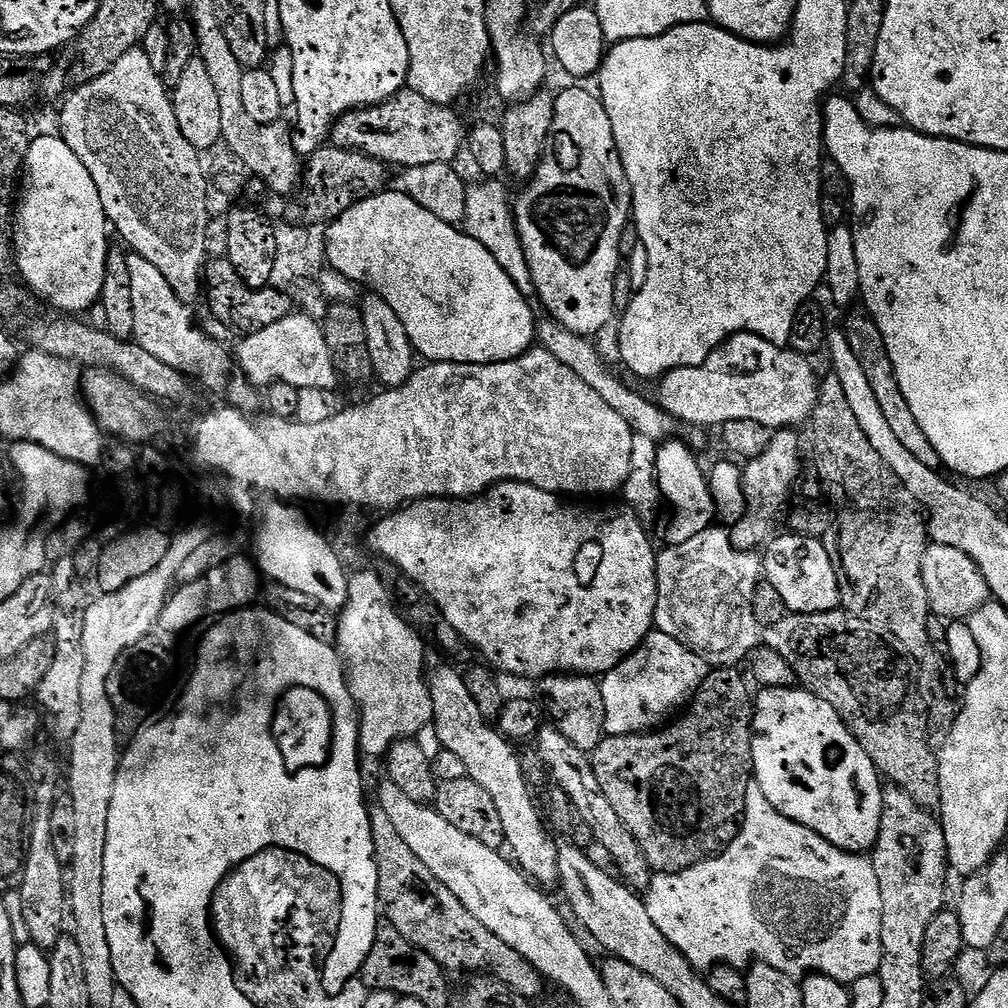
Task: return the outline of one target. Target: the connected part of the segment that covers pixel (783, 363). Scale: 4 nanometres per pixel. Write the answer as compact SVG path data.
M738 332L729 335L719 348L713 350L710 358L706 358L706 362L689 368L675 368L659 377L655 385L657 388L654 400L676 421L684 423L685 420L686 423L696 424L692 426L699 426L704 430L709 430L715 424L716 427L722 426L731 420L762 422L762 426L773 430L792 430L800 426L796 424L803 420L804 423L811 421L812 411L816 409L820 397L820 380L812 369L812 363L809 357L793 352L787 346L764 340L754 332Z

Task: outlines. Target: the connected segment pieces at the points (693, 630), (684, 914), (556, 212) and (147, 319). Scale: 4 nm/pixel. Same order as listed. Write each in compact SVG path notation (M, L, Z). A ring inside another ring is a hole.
M719 526L702 530L690 542L670 544L659 549L656 557L656 623L655 631L670 634L682 646L704 657L712 666L740 666L762 644L762 625L754 618L754 590L762 579L762 560L752 550L736 548L732 537Z
M755 782L746 790L746 806L740 832L728 843L727 848L723 852L703 860L701 864L695 864L681 872L653 875L652 883L646 889L646 903L650 918L654 918L654 926L658 926L658 930L662 930L664 937L697 970L711 970L717 966L744 970L753 962L759 962L774 966L774 970L782 970L793 978L800 978L808 973L820 973L839 980L845 986L851 985L852 981L858 978L877 975L880 971L880 963L882 962L882 890L878 886L878 874L874 874L871 859L864 854L844 852L838 846L826 842L826 838L822 838L814 830L786 818L778 810L774 810L774 806L770 806L766 794L762 794L762 790Z
M568 88L564 93L556 96L556 113L554 114L554 126L548 135L548 148L544 151L544 159L536 167L536 173L532 179L523 185L520 193L514 196L514 211L517 226L517 234L520 235L521 244L525 250L526 262L529 263L530 274L533 276L535 295L544 303L544 308L549 317L557 320L559 324L566 326L571 332L577 332L579 336L595 337L595 332L600 332L617 315L616 312L616 275L620 272L622 257L620 243L622 242L622 230L630 222L632 215L632 191L626 170L622 166L622 158L616 149L614 142L614 130L610 130L610 118L606 114L604 104L600 101L595 91L587 92L584 88Z
M135 254L128 256L130 266L130 299L134 302L134 334L132 340L142 350L154 354L166 366L174 366L188 372L193 368L204 379L204 384L214 391L224 388L224 375L234 368L234 360L216 340L211 340L202 329L196 325L189 305L166 282L162 270L154 266L154 262L146 262L146 258Z

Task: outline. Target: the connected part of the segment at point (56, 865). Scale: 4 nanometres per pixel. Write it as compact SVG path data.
M48 780L42 781L37 788L35 785L30 850L26 858L26 866L18 880L22 911L25 914L29 938L31 943L37 944L39 948L45 950L58 946L60 939L66 935L66 905L68 902L66 865L58 858L58 850L54 850L54 834L50 830L52 803L56 801L57 795L58 789Z

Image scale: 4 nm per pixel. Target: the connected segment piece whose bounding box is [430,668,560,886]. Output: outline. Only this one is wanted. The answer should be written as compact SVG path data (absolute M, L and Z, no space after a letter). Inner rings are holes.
M440 668L436 673L431 673L430 685L433 700L432 719L441 749L458 754L458 758L466 766L468 779L478 782L478 786L482 786L482 790L486 790L486 794L494 798L498 818L502 818L504 839L507 847L512 847L511 855L520 871L537 885L555 885L558 880L556 860L560 857L560 848L552 841L553 833L546 827L541 809L539 812L532 801L533 789L522 774L517 749L512 749L515 747L484 719L482 710L478 710L478 702L474 702L470 694L468 681L461 673L459 676L452 668Z

